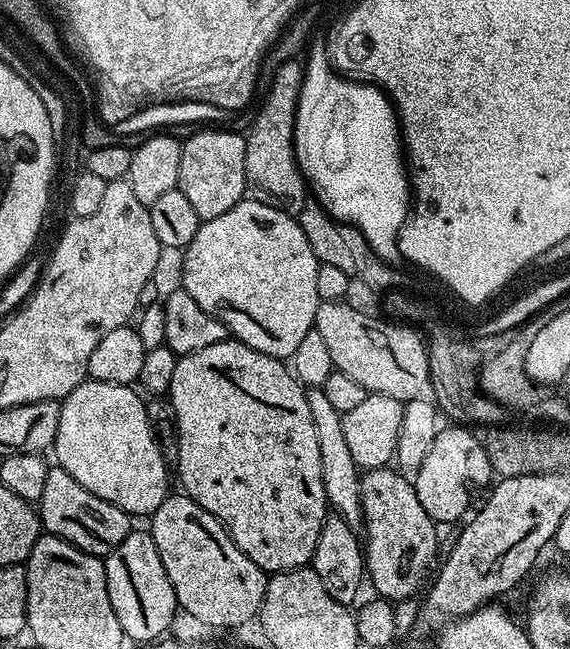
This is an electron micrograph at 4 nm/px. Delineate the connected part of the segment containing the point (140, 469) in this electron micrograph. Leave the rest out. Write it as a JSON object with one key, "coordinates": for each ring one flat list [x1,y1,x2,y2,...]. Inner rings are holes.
{"coordinates":[[88,378,74,390,70,390,70,394,60,401,58,434,51,451,56,452,55,463,66,470,66,474,70,474,70,478,74,478,78,486,90,490,90,494,98,494,102,502,118,506,129,517,151,517,152,512,158,510,158,506,162,506,162,502,170,495,170,464,160,452,145,397,135,387]]}

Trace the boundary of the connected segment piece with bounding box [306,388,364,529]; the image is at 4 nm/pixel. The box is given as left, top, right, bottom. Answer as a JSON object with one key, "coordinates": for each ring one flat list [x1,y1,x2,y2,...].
{"coordinates":[[309,388,306,395,310,406,310,418,314,418,314,431,318,434,318,454,322,454,322,486,326,486,328,507,335,515,343,518,351,528,359,529,364,518,360,497,362,470,354,462,346,446,346,437,342,434,340,421,342,413,334,410,323,388]]}

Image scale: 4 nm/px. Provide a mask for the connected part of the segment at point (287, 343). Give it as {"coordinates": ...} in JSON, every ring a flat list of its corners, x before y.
{"coordinates":[[251,198,242,199,234,206,230,206,230,210,226,210,226,214,218,214,218,218,203,221,198,234,194,234,194,238,188,243,188,247,183,249,182,256,184,256,182,287,186,290,186,294,190,294,190,298,194,298,194,302,198,302,198,306,202,306,202,310,206,314,218,318,218,322,222,322,222,326,226,326,229,333,240,343,267,356,273,356,276,360,287,361,294,354,294,350,298,350,302,338,306,338,306,334,313,331,316,322,316,307,322,303,318,294,320,264,314,250,310,250,310,242,306,242,306,234,302,234,302,226,296,221,295,216,291,216,282,210,274,210,274,206,266,206]]}

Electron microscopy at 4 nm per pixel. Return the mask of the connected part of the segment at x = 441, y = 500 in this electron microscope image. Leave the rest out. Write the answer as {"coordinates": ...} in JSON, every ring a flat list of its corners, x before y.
{"coordinates":[[468,426,441,427,422,466,414,473,418,502,422,502,422,510,426,510,437,525,452,524,460,519,463,521,473,507,472,495,479,488,487,489,493,479,492,463,488,451,484,449,483,439,472,432,475,431]]}

